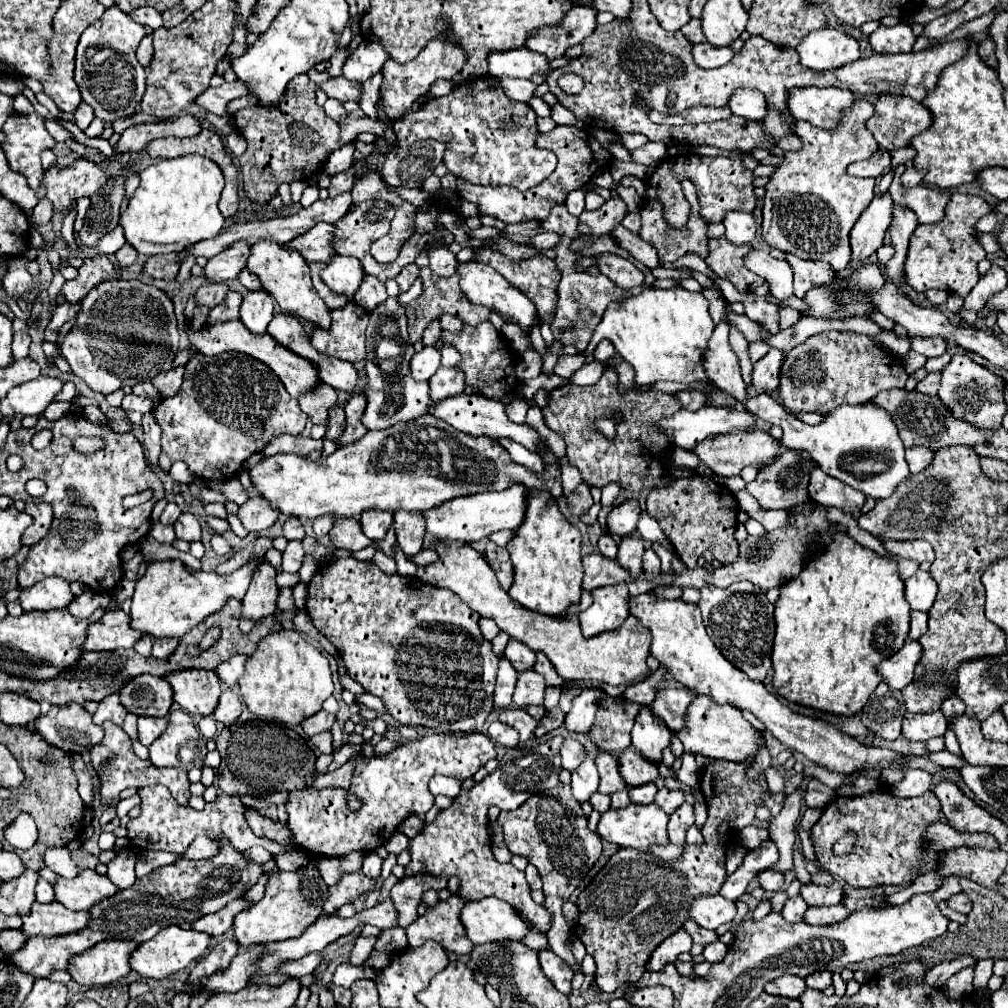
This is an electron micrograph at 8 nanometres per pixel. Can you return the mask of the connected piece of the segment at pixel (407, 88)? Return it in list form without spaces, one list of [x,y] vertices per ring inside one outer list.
[[[438,35],[434,37],[422,51],[420,55],[414,59],[414,61],[408,61],[408,63],[398,63],[394,59],[388,59],[382,73],[384,73],[384,83],[382,83],[382,97],[380,97],[380,103],[384,105],[386,113],[392,117],[392,119],[400,119],[402,115],[406,115],[410,109],[412,109],[412,103],[426,95],[430,91],[430,85],[436,81],[436,79],[454,79],[460,75],[462,71],[462,65],[468,61],[464,49],[460,45],[456,45],[454,41]]]

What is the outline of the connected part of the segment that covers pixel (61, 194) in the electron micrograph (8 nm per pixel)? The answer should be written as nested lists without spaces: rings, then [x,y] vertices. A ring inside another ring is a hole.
[[[76,155],[66,167],[54,163],[42,175],[42,187],[46,189],[46,199],[54,205],[54,213],[68,211],[80,197],[98,195],[108,183],[110,175],[106,167],[84,155]]]

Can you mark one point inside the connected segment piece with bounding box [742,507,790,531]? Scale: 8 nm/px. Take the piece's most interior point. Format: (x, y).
(770, 520)

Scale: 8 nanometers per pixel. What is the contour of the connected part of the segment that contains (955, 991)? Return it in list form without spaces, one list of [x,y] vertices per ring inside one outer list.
[[[974,966],[962,969],[960,973],[952,975],[952,977],[944,983],[942,991],[944,991],[944,995],[946,995],[950,1001],[962,999],[962,997],[966,997],[966,995],[970,995],[973,992],[973,978]]]

